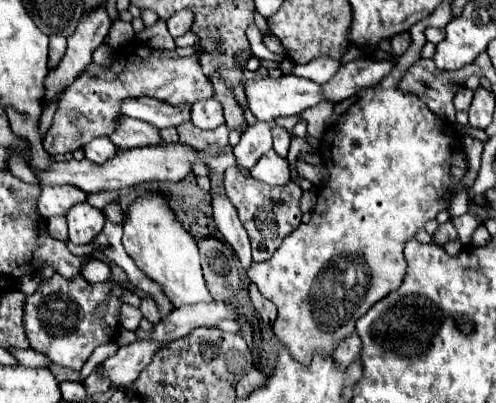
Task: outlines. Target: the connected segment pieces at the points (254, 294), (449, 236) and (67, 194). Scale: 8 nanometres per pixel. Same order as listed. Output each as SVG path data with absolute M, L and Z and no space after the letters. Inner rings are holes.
M249 284L249 292L251 292L251 300L253 300L253 306L255 306L255 310L259 312L259 316L261 316L267 324L273 324L275 318L277 318L277 306L275 306L271 300L263 298L255 284Z
M449 220L449 222L445 222L445 224L441 224L439 226L439 230L437 230L437 234L433 236L433 240L435 240L435 244L445 244L445 242L451 242L451 240L457 240L457 230L455 230L455 226L453 226L453 222Z
M41 186L37 208L43 218L65 216L71 206L83 200L87 200L87 194L75 186Z

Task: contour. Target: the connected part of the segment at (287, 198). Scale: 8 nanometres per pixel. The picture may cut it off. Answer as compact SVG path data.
M237 168L225 170L225 192L231 200L231 204L239 212L239 220L243 228L247 230L247 236L251 240L253 248L253 260L265 262L275 254L279 244L285 236L289 236L299 224L301 224L301 210L299 210L299 198L301 198L301 186L295 180L289 180L283 186L267 186L255 178L245 178Z

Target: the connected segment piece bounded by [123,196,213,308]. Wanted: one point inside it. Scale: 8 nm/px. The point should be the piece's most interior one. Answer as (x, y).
(154, 238)

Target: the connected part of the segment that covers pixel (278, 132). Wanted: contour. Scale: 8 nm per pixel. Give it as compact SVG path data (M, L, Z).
M273 126L273 150L275 150L279 156L287 158L289 142L291 142L289 132L287 132L285 128L281 128L281 126Z

